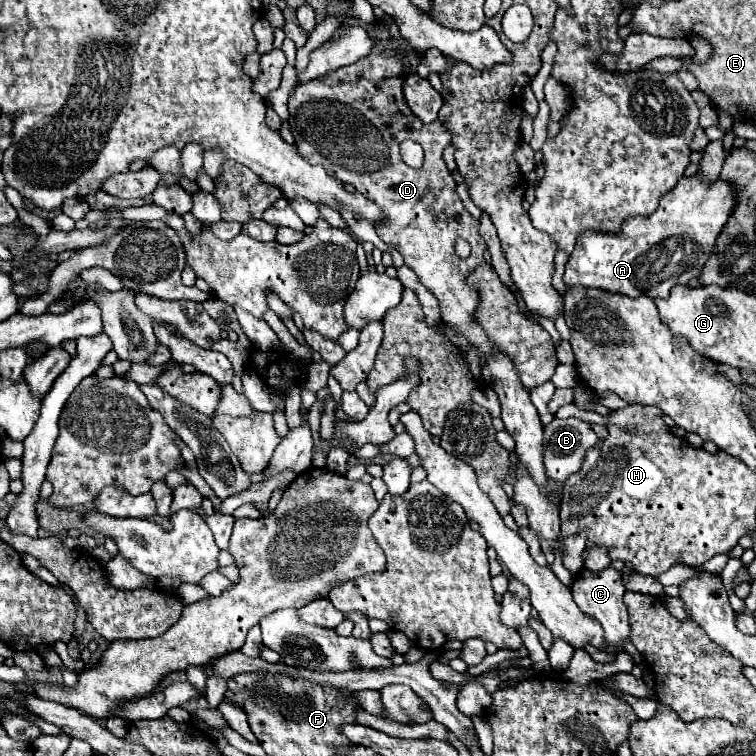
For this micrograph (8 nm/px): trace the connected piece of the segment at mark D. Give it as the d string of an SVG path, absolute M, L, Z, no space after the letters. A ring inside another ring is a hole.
M375 43L367 59L297 85L289 97L289 127L297 151L307 163L325 167L331 177L353 185L357 193L371 199L381 209L383 221L375 223L377 235L403 255L405 265L413 269L419 281L437 297L441 321L483 353L481 375L499 397L501 419L517 443L515 455L523 461L535 483L543 483L547 475L541 459L543 425L539 413L531 403L529 391L523 387L513 361L489 341L485 329L475 321L479 291L475 285L467 283L467 277L483 263L487 245L479 235L479 221L463 207L455 191L455 179L443 163L441 153L451 143L449 131L439 119L429 125L421 123L405 103L405 79L387 75L405 75L401 55L393 53L391 47L381 51L379 43ZM405 139L413 139L423 147L425 161L421 169L403 163L399 145ZM457 237L463 237L471 245L471 255L467 259L461 259L455 253Z

